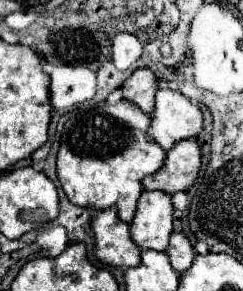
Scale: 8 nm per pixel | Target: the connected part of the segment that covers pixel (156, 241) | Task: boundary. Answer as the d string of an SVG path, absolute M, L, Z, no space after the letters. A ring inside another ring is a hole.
M145 190L137 202L137 212L129 224L129 232L139 248L165 250L173 232L171 196Z

